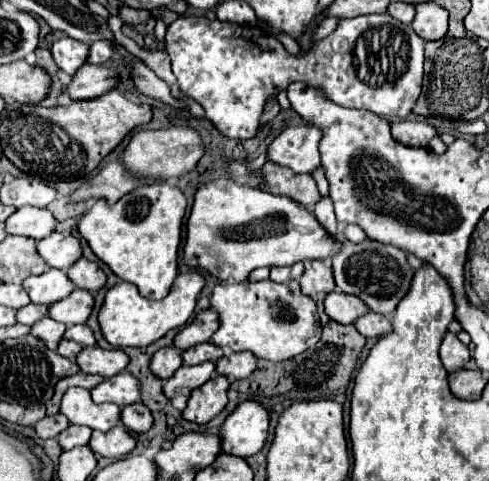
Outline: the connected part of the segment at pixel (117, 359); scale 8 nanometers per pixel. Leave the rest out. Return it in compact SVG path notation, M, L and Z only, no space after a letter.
M83 348L77 356L77 366L81 372L87 374L99 374L103 378L111 378L113 374L119 374L129 364L129 358L123 350L101 350L95 348Z

